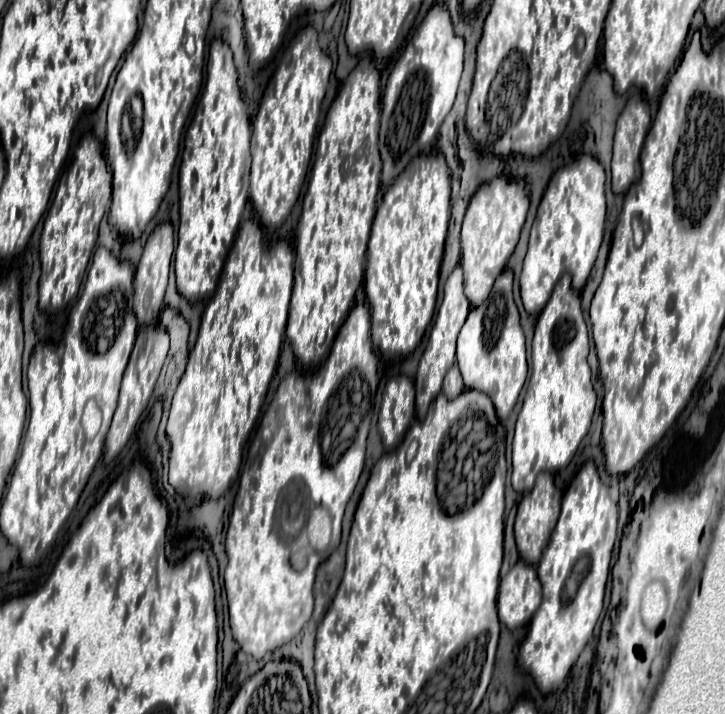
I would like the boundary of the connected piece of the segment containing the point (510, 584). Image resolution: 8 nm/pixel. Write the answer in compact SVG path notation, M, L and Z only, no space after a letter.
M518 560L498 586L498 618L508 628L528 624L540 606L540 582L536 568Z

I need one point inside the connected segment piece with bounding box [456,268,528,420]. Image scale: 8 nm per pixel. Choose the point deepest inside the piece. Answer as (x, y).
(491, 353)

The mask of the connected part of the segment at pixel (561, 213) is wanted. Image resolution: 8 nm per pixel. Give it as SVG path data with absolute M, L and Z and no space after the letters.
M584 154L576 162L556 170L556 174L550 178L532 224L528 252L520 274L520 296L528 314L538 314L544 308L554 284L564 272L572 274L574 290L584 288L604 234L604 182L606 174L602 164L590 154Z

